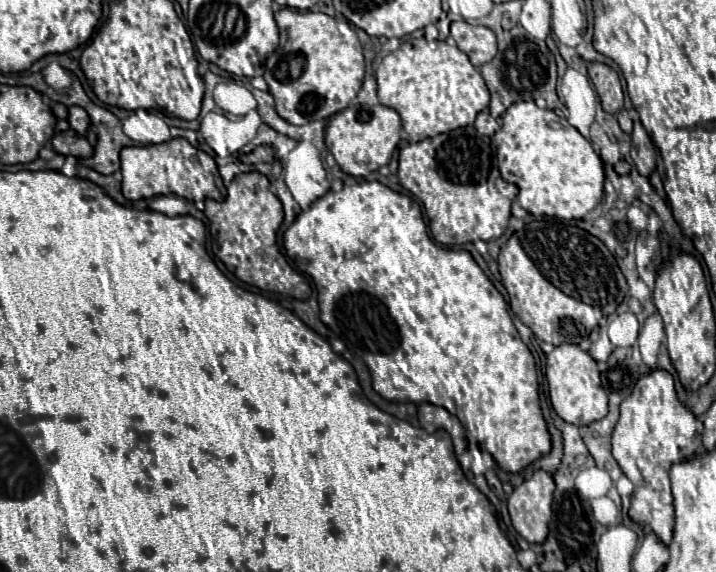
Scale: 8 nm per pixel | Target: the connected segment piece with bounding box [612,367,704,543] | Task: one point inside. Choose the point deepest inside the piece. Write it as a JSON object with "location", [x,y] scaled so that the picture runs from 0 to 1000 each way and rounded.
{"location":[915,750]}

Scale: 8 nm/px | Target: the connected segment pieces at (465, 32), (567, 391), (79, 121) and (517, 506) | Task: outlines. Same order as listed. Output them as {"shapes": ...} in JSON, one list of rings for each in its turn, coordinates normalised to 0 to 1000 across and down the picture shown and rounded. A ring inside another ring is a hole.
{"shapes":[[[[634,37],[628,44],[640,86],[645,86],[662,117],[673,117],[693,96],[693,61],[673,44],[656,44],[651,37]]],[[[785,600],[774,607],[763,631],[763,659],[768,673],[768,698],[777,722],[799,743],[824,743],[849,722],[849,694],[838,673],[838,649],[832,631],[807,603]]],[[[98,187],[95,191],[95,219],[98,226],[103,226],[109,236],[120,236],[120,226],[123,226],[123,201],[120,194],[115,194],[115,187]]],[[[749,823],[709,869],[709,893],[718,925],[737,949],[760,949],[771,907],[774,837],[763,823]]]]}

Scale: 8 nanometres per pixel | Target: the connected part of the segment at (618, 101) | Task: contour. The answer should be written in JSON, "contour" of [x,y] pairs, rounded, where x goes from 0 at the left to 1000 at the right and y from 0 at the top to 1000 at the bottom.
{"contour":[[[824,110],[821,135],[832,149],[841,187],[846,198],[863,198],[872,187],[872,163],[866,152],[866,135],[858,121],[844,110]]]}

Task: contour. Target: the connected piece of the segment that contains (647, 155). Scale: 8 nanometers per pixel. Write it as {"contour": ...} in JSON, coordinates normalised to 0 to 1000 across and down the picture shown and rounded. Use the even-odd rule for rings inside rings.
{"contour":[[[888,208],[885,212],[885,229],[883,229],[883,264],[880,264],[883,278],[885,278],[885,288],[888,295],[897,302],[897,306],[908,306],[913,295],[916,295],[916,260],[913,260],[913,250],[908,243],[908,236],[902,233],[899,219]]]}

